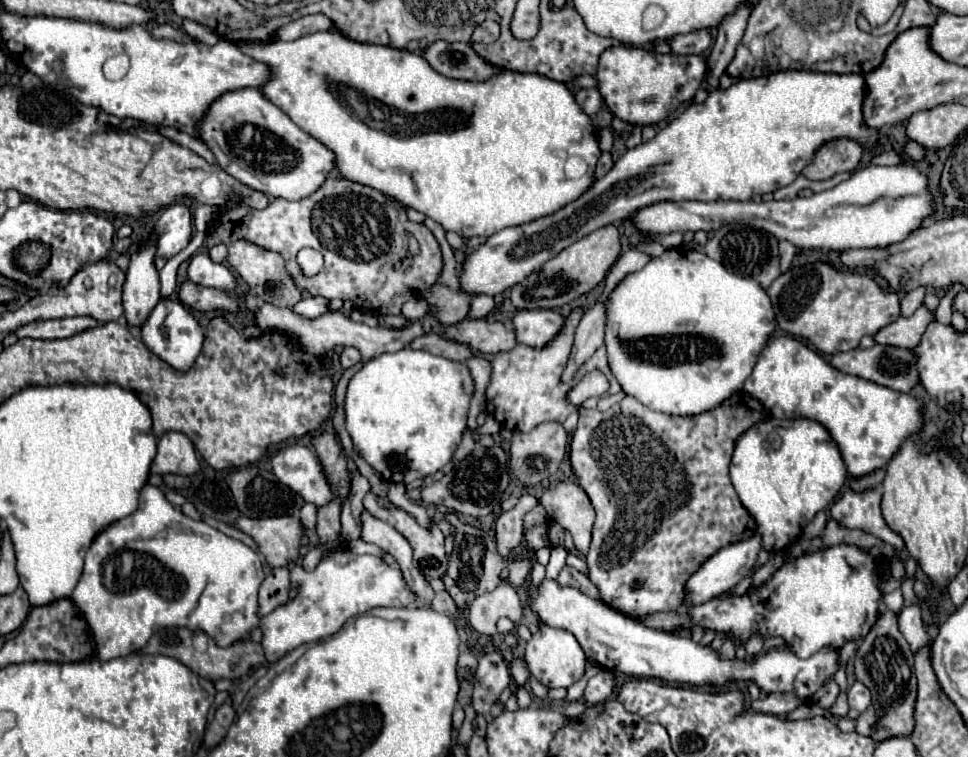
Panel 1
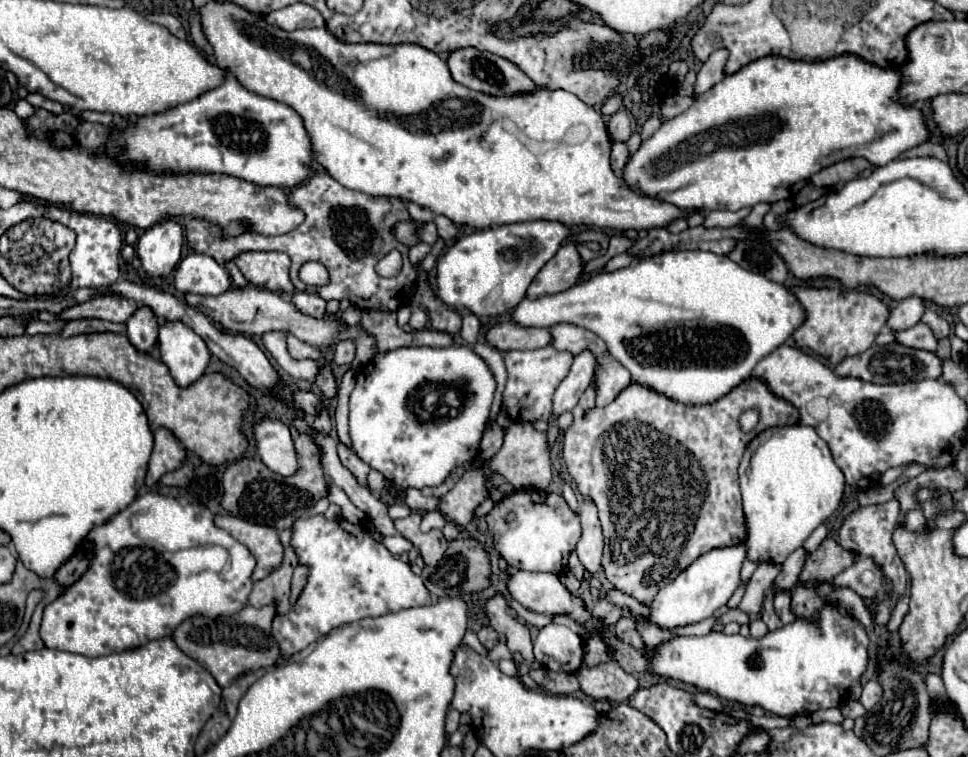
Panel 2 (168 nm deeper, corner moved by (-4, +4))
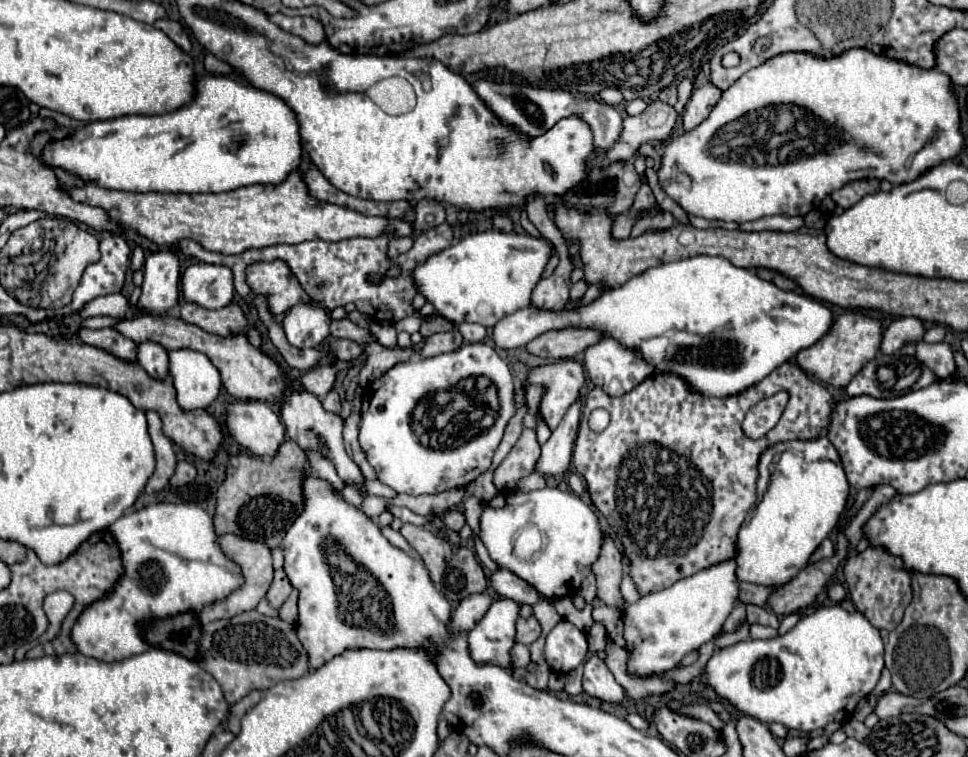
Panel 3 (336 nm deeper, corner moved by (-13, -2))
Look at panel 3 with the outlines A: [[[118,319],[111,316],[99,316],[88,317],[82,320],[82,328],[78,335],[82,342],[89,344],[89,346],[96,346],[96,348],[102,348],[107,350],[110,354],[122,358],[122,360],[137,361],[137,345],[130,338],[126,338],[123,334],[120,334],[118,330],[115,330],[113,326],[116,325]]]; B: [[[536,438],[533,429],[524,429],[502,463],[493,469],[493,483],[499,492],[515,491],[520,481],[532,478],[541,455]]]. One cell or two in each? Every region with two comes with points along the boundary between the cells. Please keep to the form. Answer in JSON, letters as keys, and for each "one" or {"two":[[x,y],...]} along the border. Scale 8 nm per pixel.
{"A":{"two":[[82,327],[97,328],[112,327]]},"B":"one"}

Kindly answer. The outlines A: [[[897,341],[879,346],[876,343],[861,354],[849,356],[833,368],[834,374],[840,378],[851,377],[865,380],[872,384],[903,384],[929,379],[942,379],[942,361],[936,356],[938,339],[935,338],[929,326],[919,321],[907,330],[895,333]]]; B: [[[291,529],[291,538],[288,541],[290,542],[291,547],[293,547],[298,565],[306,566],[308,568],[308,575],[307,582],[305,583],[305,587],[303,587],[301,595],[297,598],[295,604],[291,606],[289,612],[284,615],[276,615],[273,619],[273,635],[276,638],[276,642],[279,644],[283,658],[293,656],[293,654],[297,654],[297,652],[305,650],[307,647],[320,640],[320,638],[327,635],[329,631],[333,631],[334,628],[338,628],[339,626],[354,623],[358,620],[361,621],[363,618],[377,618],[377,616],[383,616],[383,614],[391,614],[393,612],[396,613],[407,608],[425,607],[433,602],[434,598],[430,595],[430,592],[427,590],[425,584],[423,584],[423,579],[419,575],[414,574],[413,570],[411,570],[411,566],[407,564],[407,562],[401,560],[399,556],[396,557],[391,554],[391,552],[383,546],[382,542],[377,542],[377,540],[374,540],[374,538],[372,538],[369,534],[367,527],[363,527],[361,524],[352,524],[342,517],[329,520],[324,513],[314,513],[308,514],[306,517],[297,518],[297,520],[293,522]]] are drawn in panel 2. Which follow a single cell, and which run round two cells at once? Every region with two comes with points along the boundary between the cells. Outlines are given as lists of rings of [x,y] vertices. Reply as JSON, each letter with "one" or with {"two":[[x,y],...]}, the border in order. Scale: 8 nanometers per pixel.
{"A":{"two":[[895,341],[908,347],[925,349],[935,353]]},"B":"one"}

